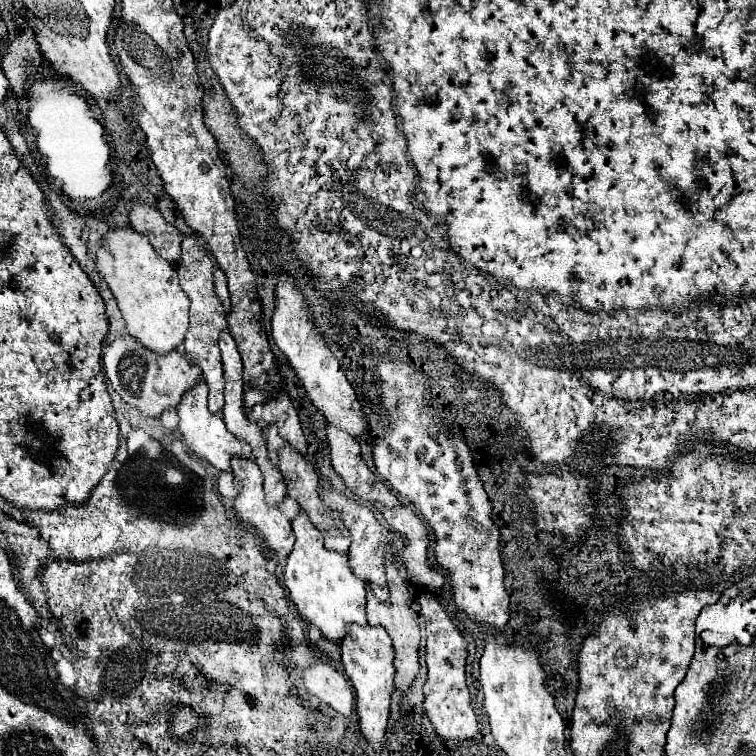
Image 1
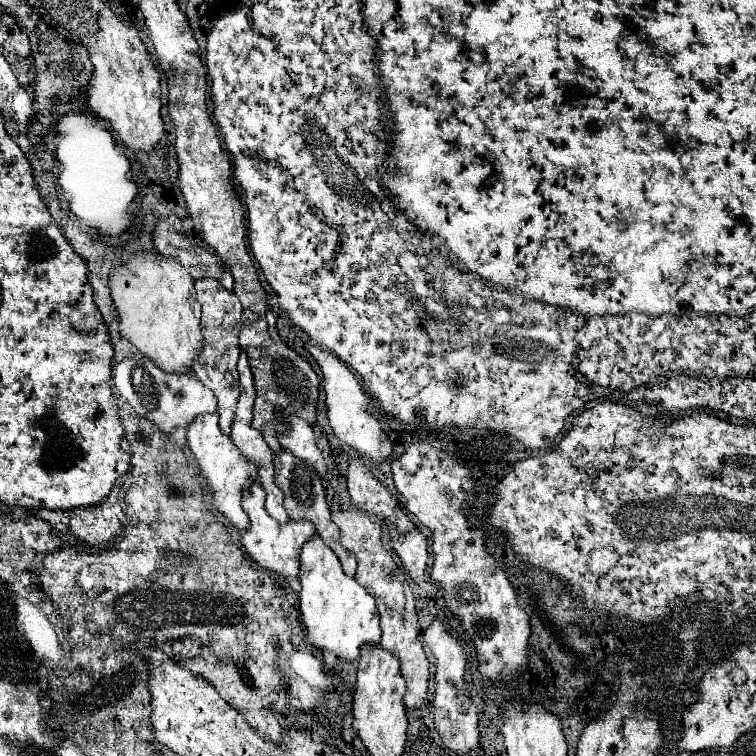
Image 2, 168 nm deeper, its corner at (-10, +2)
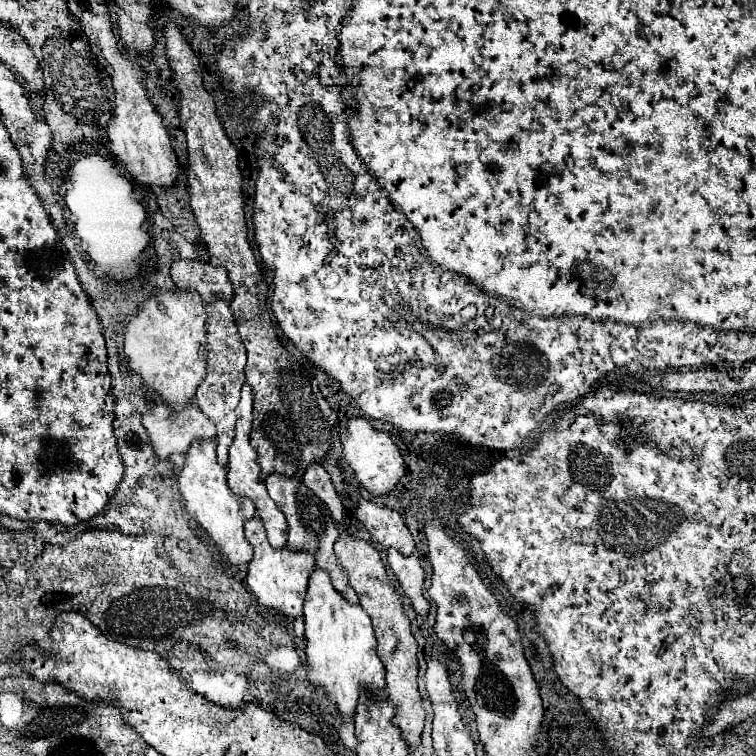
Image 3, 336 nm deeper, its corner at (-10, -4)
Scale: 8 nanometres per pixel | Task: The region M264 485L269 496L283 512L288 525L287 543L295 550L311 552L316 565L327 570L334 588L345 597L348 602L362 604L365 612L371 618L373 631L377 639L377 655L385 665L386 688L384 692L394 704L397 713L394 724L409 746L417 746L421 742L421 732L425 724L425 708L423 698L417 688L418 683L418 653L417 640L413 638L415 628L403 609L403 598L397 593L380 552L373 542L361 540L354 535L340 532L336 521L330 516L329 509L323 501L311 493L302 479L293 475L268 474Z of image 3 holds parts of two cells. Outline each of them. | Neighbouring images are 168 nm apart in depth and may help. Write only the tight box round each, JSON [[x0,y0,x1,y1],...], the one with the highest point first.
[[264,474,358,603],[334,532,425,746]]

